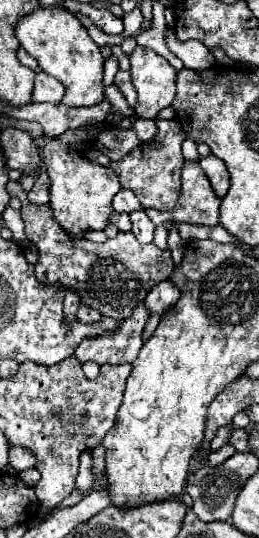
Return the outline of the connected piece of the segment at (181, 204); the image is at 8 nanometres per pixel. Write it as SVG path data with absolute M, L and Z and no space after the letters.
M186 162L182 168L182 190L176 208L170 214L148 208L146 214L156 226L170 220L216 226L220 220L220 198L212 192L210 180L200 164Z

